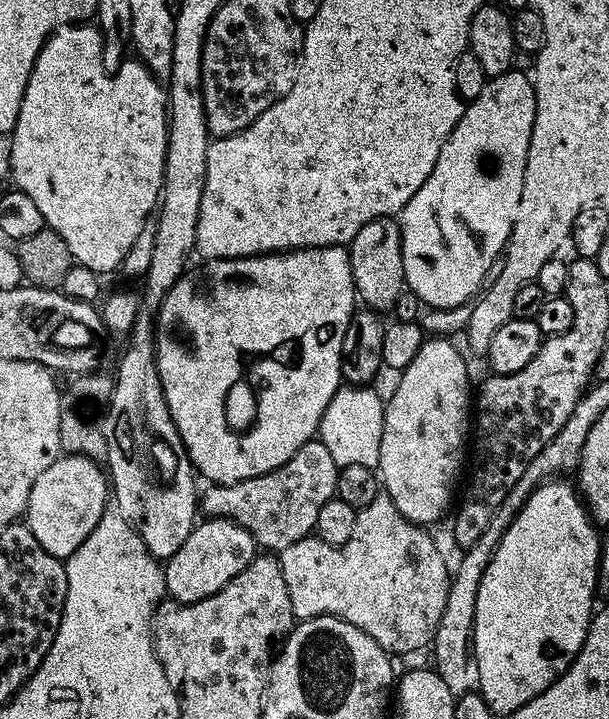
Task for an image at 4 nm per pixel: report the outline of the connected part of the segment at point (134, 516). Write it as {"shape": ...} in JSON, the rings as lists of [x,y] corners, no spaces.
{"shape":[[[142,310],[138,314],[128,342],[116,364],[112,394],[106,401],[109,447],[106,472],[118,511],[142,538],[148,553],[166,562],[198,523],[198,476],[178,434],[178,426],[170,418],[170,406],[166,406],[166,394],[158,374],[156,330],[151,311]]]}

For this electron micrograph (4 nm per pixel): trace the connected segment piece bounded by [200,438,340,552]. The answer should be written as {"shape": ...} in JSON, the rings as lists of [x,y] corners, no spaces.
{"shape":[[[313,438],[278,470],[240,483],[209,485],[209,489],[201,493],[200,508],[207,517],[233,520],[240,524],[259,547],[281,552],[286,546],[304,540],[315,531],[320,509],[335,497],[339,469],[325,444]]]}

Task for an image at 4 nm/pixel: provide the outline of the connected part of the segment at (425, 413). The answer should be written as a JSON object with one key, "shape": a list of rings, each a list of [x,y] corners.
{"shape":[[[428,338],[418,354],[414,354],[414,362],[406,366],[399,373],[400,381],[396,384],[396,389],[392,392],[392,397],[387,397],[384,405],[384,425],[382,426],[382,454],[380,455],[380,466],[378,469],[378,479],[383,491],[398,506],[400,513],[412,524],[421,526],[432,526],[435,520],[440,520],[444,516],[444,511],[448,508],[448,503],[452,500],[452,491],[456,488],[456,475],[460,472],[460,463],[464,460],[464,443],[470,440],[470,392],[468,396],[468,364],[464,361],[465,353],[455,348],[453,342],[448,338]]]}

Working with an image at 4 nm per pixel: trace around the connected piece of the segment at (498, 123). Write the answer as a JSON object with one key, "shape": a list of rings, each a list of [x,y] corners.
{"shape":[[[509,70],[491,77],[482,86],[481,93],[467,101],[462,118],[446,138],[438,162],[434,162],[434,170],[430,170],[430,178],[418,186],[418,194],[414,194],[398,213],[404,283],[407,291],[413,292],[429,309],[468,304],[485,287],[487,270],[502,256],[510,238],[515,210],[522,197],[524,167],[528,161],[536,113],[536,95],[531,79],[516,71]]]}

